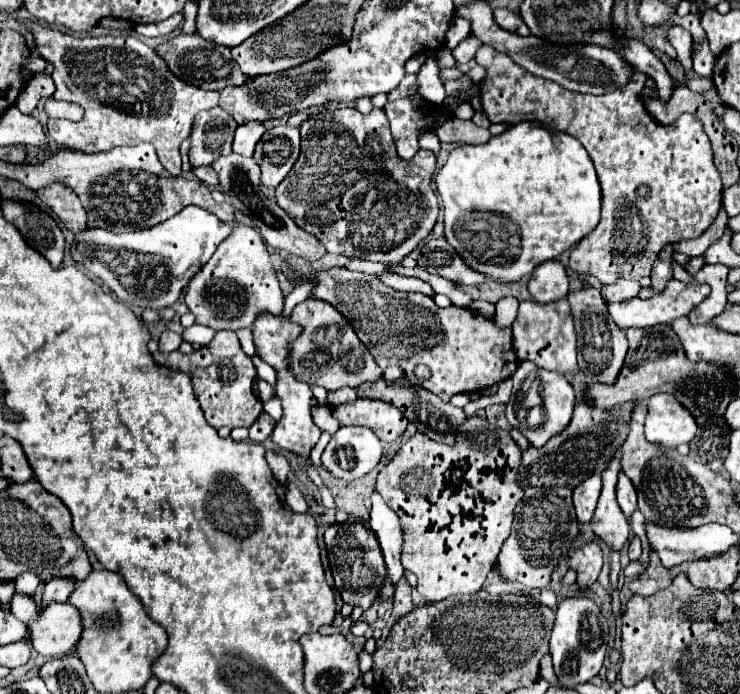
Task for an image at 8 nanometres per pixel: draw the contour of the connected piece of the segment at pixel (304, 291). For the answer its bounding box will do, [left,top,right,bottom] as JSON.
[282,281,316,319]

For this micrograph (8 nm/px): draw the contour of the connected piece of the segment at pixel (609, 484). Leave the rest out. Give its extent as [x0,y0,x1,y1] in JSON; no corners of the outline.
[590,455,630,551]

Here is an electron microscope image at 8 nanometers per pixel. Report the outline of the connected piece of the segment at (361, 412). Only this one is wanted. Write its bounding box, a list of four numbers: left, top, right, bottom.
[332,397,406,443]

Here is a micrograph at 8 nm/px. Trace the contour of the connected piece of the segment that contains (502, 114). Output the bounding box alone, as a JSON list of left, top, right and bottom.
[474,45,722,283]

